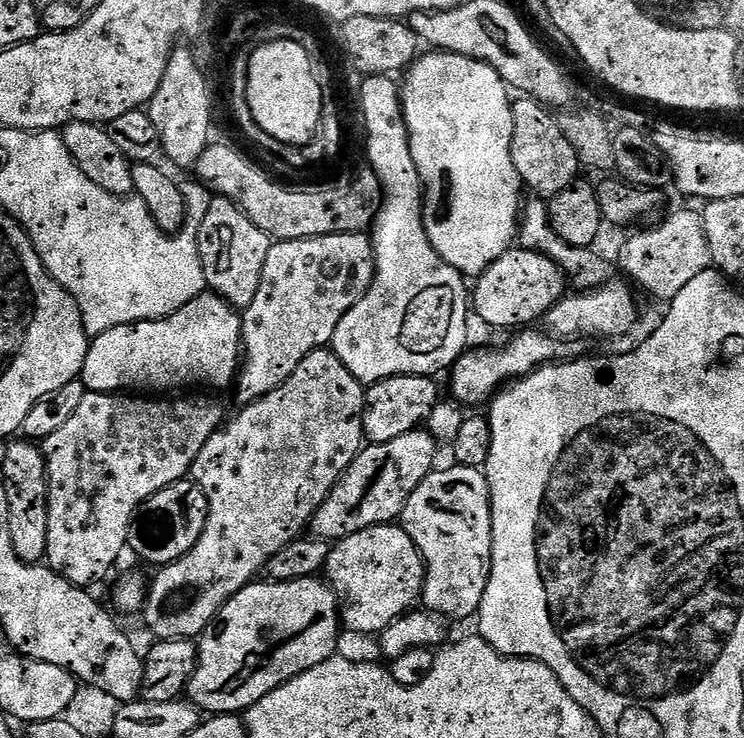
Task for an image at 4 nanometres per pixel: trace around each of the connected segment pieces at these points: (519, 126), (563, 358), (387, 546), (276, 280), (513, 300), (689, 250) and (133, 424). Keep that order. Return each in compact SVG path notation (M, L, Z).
M520 98L513 103L514 138L510 142L510 154L514 158L514 170L518 170L521 185L532 191L536 198L551 198L562 194L581 175L582 165L574 146L560 129L559 119L543 104L531 98Z
M520 330L515 333L513 340L508 340L504 348L491 352L488 348L480 348L477 352L465 351L464 355L452 365L452 396L451 399L461 406L468 404L487 405L492 397L509 382L515 382L522 376L529 376L537 368L553 362L567 362L579 357L580 344L561 340L547 331Z
M396 522L370 526L331 545L324 567L327 583L338 597L338 611L345 629L379 634L421 599L424 560L410 534Z
M362 232L330 234L329 236L306 238L305 240L281 240L273 243L270 254L266 254L266 266L262 266L262 282L258 282L258 294L254 294L254 302L250 302L250 306L243 309L242 312L242 323L240 326L240 334L242 337L242 363L240 365L240 371L234 381L234 393L236 392L237 405L243 406L252 404L256 400L261 400L263 396L270 394L278 386L282 386L282 382L286 382L286 378L290 378L290 374L294 374L294 370L298 370L298 366L302 362L302 358L306 358L306 354L310 354L315 348L329 347L334 338L334 330L338 330L338 322L342 322L342 318L346 313L366 295L368 287L372 285L372 279L375 273L376 259L374 258L372 242L371 239Z
M513 246L508 249L506 254L502 254L502 258L498 258L498 262L491 264L481 276L475 277L474 287L470 292L470 308L474 316L477 316L482 323L489 324L492 328L520 330L525 326L535 325L532 324L535 320L536 323L543 321L548 312L559 300L564 299L565 295L566 281L564 273L561 272L554 261L537 252L530 252L525 248Z
M696 211L696 212L676 212L676 213L673 214L672 217L669 218L668 221L665 222L665 224L660 224L660 225L659 224L660 223L657 223L655 226L652 226L652 227L657 226L657 228L652 228L652 229L649 230L649 232L640 232L640 233L637 234L637 236L632 236L632 237L629 238L628 241L625 242L624 249L622 249L621 252L620 252L620 264L621 264L622 267L624 267L625 274L628 275L629 278L632 279L633 282L636 283L638 287L645 288L645 290L648 291L650 295L657 296L658 299L664 300L663 302L671 302L673 300L673 298L676 297L677 294L679 294L682 290L686 290L686 285L689 282L694 282L694 278L698 278L698 274L702 274L702 270L706 270L711 265L712 255L710 254L710 246L706 242L706 230L704 229L704 218L703 218L703 215L701 215L701 213L699 211Z
M89 392L83 393L84 397L76 404L72 416L68 416L42 443L44 461L48 471L48 509L50 510L50 526L46 526L46 546L48 554L46 557L47 567L57 572L62 578L66 578L71 584L77 586L92 586L95 580L100 580L116 564L120 555L125 555L128 546L128 535L130 534L130 522L134 522L134 514L158 490L170 486L174 482L185 479L191 473L192 464L202 454L202 446L212 437L225 423L226 415L220 409L216 400L208 401L204 396L192 396L196 394L184 394L181 400L168 400L172 398L149 398L144 394L113 394L111 392Z

